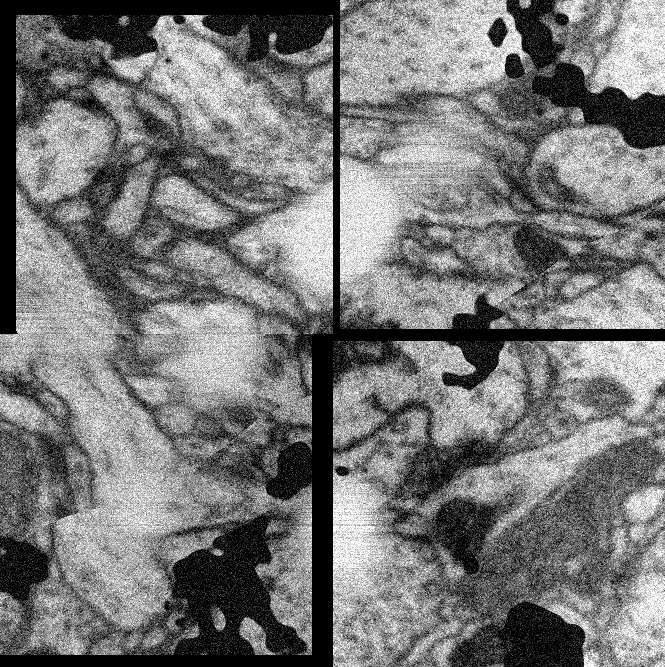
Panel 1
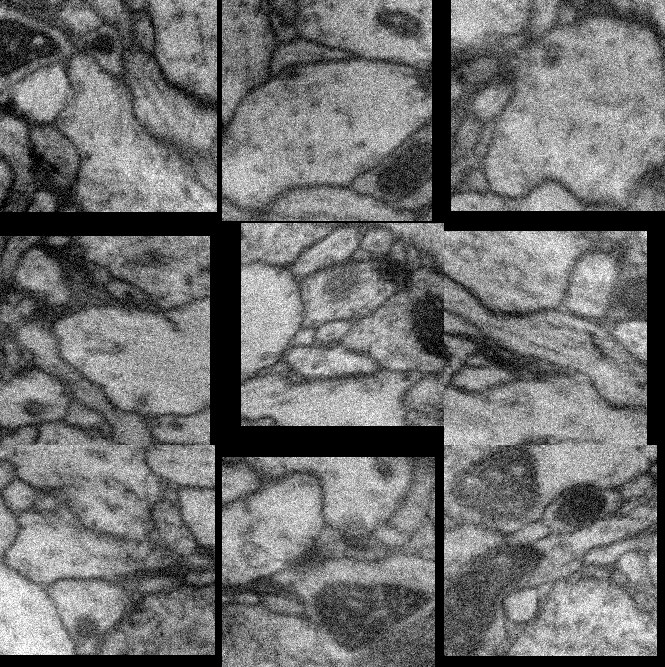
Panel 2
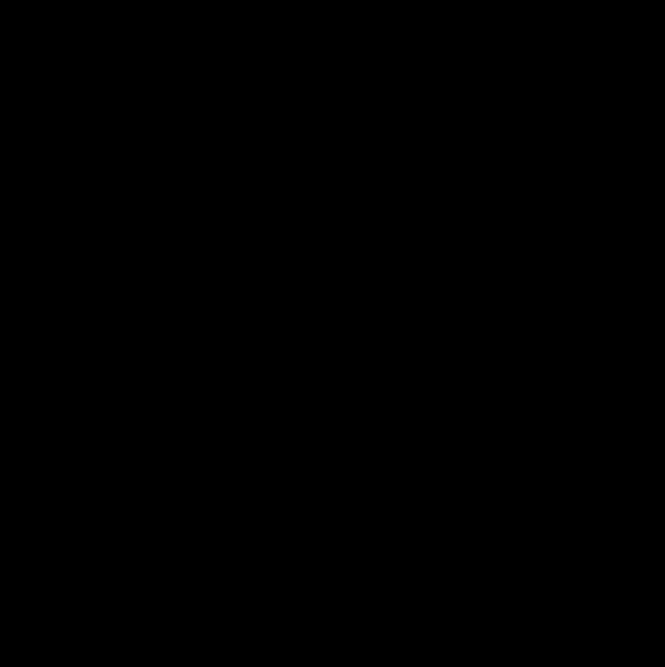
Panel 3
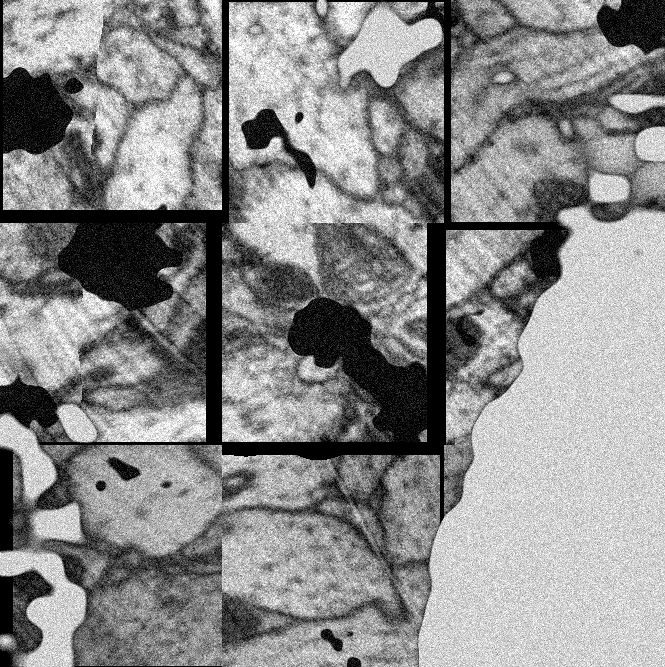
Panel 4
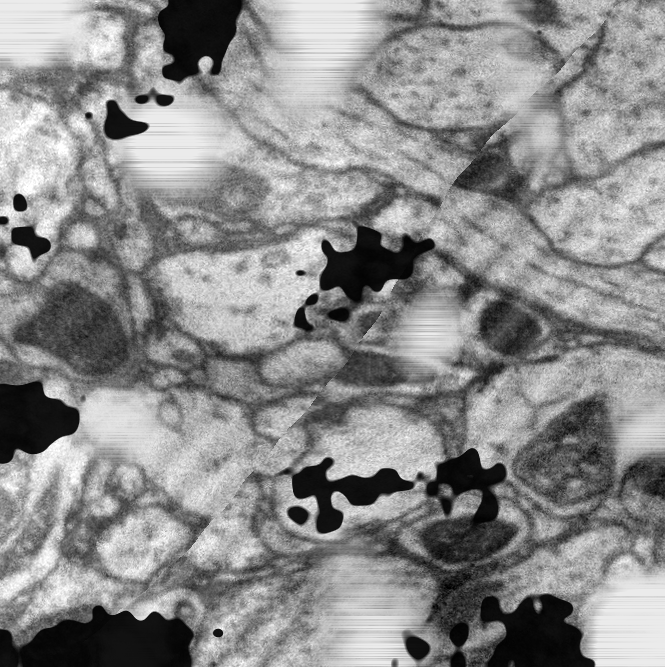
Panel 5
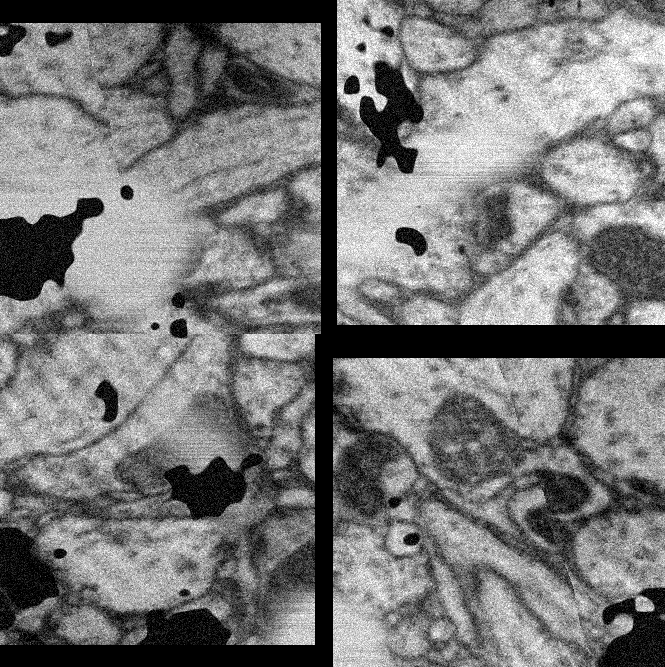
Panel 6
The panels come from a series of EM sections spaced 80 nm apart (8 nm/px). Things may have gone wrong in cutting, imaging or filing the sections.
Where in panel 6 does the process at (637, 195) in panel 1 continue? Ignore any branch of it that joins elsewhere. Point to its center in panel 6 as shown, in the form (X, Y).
(87, 170)

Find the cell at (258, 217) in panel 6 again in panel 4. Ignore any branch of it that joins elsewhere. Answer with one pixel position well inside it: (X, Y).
(517, 277)

